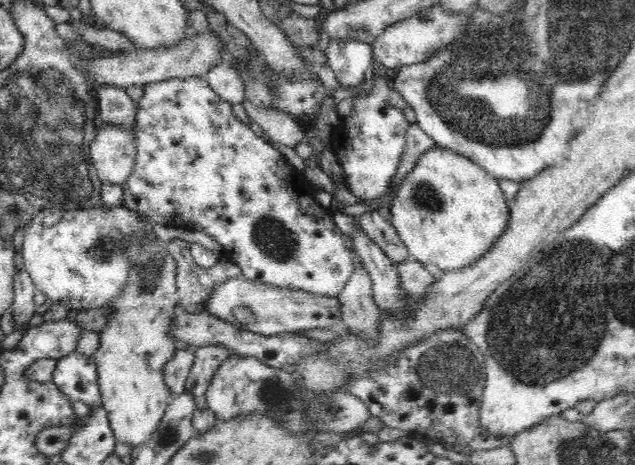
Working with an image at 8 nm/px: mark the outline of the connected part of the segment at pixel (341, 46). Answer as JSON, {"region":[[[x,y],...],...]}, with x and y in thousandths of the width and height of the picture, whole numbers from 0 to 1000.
{"region":[[[524,84],[513,105],[517,140],[543,191],[570,183],[575,155],[587,140],[587,105],[581,92],[546,84]]]}

